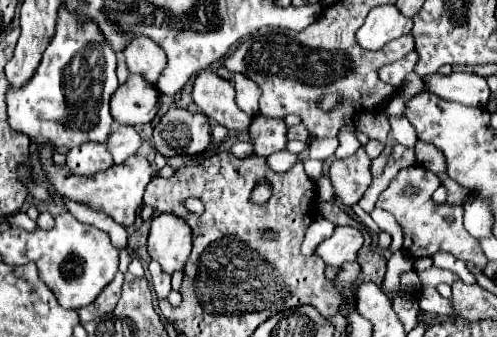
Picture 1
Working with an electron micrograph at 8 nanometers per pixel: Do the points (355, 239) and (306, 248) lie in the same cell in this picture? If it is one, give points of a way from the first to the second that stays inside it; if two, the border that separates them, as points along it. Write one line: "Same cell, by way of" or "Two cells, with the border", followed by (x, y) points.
Two cells, with the border (314, 256), (314, 250), (316, 249), (316, 246), (319, 245), (319, 243), (322, 243), (328, 236), (330, 236), (330, 234), (333, 234), (334, 226)

